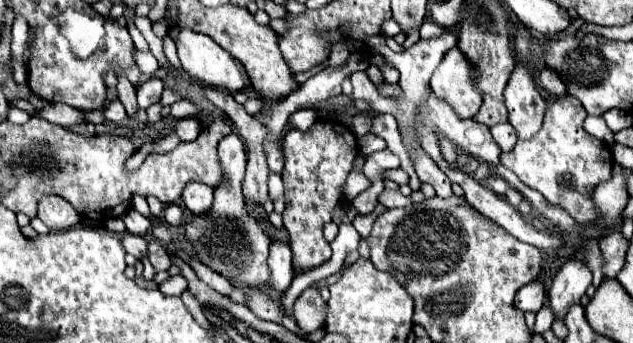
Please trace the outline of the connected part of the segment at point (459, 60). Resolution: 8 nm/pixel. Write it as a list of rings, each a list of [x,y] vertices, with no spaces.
[[[453,47],[431,77],[433,93],[447,101],[461,119],[471,119],[481,107],[481,95],[475,89],[475,71],[463,53]]]

